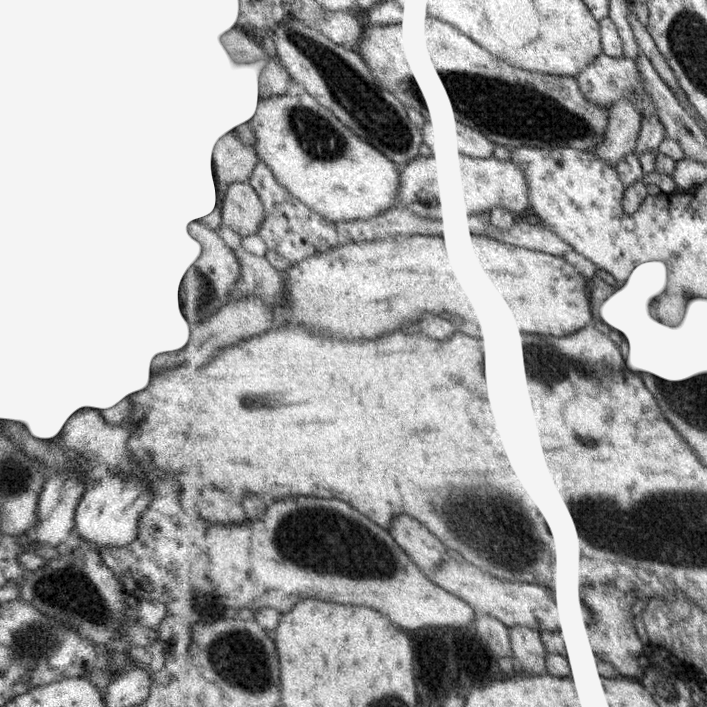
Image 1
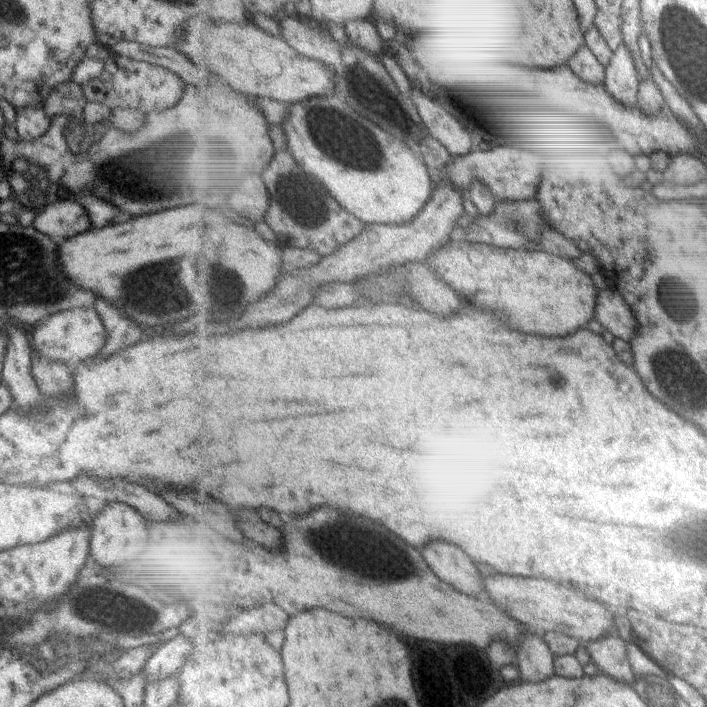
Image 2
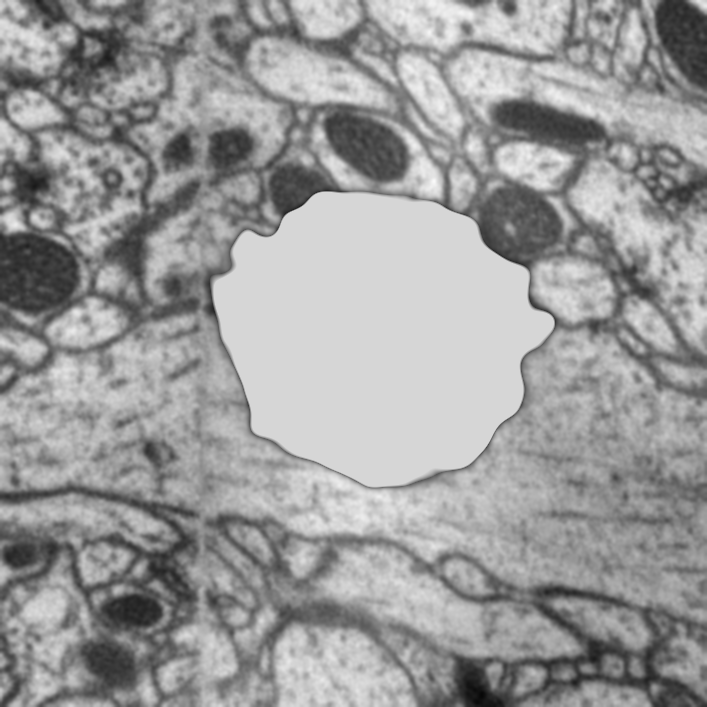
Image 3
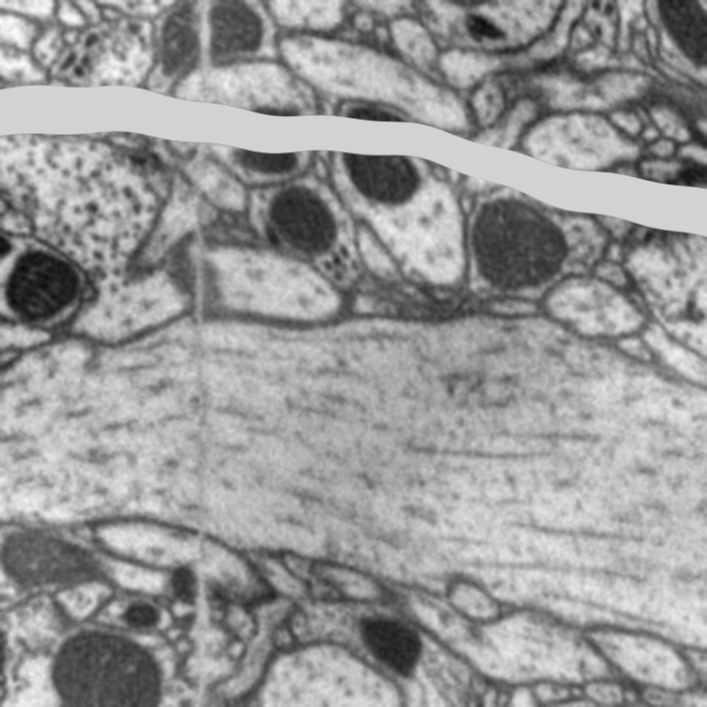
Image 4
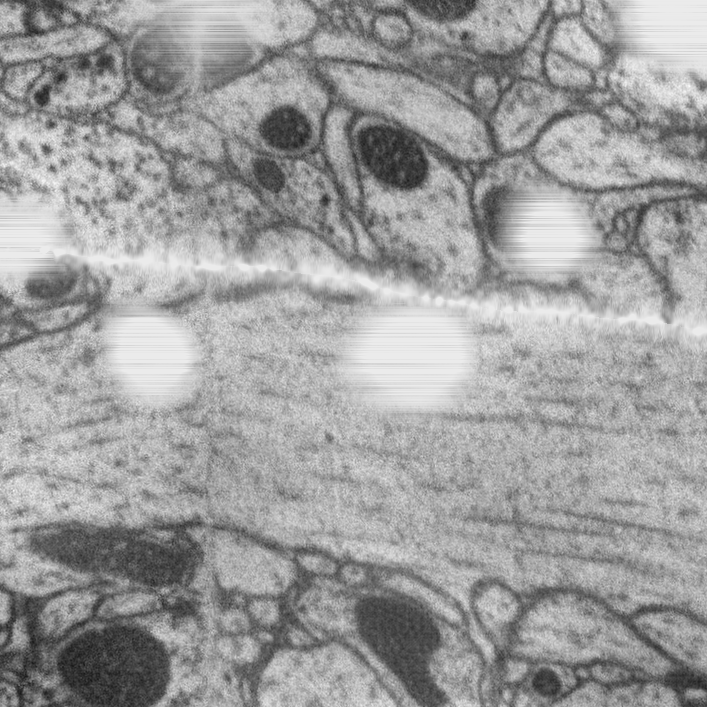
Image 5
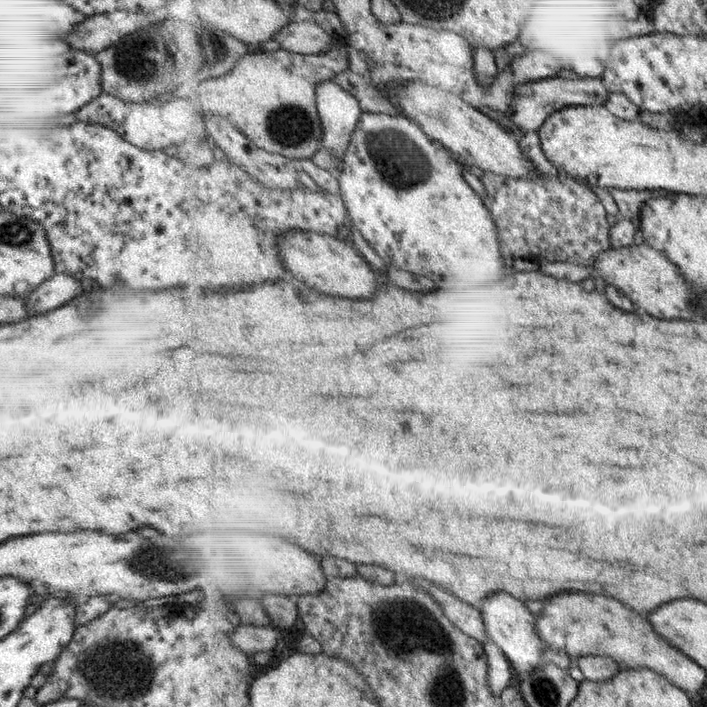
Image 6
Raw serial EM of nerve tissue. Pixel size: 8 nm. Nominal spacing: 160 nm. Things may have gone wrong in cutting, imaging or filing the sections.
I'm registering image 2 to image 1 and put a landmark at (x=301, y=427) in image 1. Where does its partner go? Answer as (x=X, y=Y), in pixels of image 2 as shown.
(x=310, y=425)

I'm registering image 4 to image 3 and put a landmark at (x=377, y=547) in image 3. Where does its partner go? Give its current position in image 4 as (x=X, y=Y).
(x=375, y=561)

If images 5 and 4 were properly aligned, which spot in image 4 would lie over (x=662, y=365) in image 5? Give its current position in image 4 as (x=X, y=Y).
(x=653, y=378)

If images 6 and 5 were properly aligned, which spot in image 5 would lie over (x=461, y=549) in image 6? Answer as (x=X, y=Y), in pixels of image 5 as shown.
(x=459, y=549)

